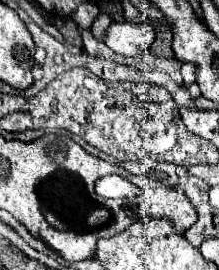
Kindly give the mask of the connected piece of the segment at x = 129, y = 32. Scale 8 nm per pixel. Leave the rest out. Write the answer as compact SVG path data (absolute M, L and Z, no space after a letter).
M111 23L103 37L103 43L117 55L135 57L151 47L155 41L155 29L151 23Z

